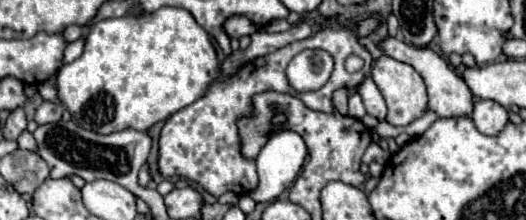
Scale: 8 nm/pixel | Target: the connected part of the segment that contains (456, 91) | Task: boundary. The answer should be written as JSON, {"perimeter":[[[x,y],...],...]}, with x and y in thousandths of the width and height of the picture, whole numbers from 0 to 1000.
{"perimeter":[[[734,177],[726,205],[726,232],[738,250],[738,259],[749,259],[764,286],[776,286],[783,295],[798,350],[806,359],[810,395],[814,395],[814,486],[833,523],[833,532],[848,532],[848,541],[859,541],[859,532],[894,532],[897,523],[897,495],[901,495],[901,450],[897,450],[897,423],[894,405],[886,395],[882,359],[867,332],[867,314],[840,259],[833,250],[829,232],[814,223],[814,214],[787,214],[787,205],[776,205],[776,195],[764,195],[757,177]]]}

